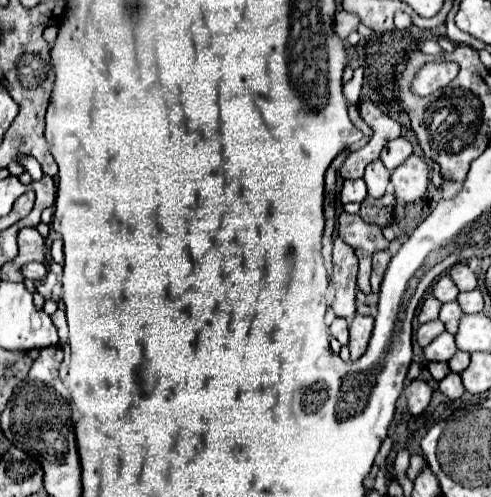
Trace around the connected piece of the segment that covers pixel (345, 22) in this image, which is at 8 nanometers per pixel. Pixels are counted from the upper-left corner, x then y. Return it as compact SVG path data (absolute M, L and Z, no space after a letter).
M336 12L336 16L334 16L334 32L336 32L342 40L346 40L348 34L354 32L358 24L360 24L360 20L358 20L356 16L352 16L352 14Z

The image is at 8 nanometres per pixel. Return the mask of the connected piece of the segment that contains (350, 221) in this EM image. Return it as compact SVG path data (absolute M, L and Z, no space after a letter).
M342 212L338 218L338 236L352 244L358 260L358 288L364 294L370 294L370 272L372 272L372 254L388 248L388 240L382 236L382 230L374 224L366 224L358 214Z

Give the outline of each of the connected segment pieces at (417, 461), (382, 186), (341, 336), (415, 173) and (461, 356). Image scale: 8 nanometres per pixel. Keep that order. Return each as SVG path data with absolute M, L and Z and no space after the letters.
M412 454L410 456L410 468L408 468L408 478L410 480L416 480L416 476L422 472L422 468L424 468L424 458L422 456L418 456L418 454Z
M374 160L366 166L364 182L368 184L368 196L382 198L382 194L386 194L388 186L390 186L390 172L386 170L386 166L380 160Z
M336 318L332 324L330 324L330 332L332 336L340 342L340 344L346 344L348 342L348 322L344 318Z
M412 154L404 164L400 164L392 172L392 186L394 196L400 202L416 202L422 198L428 188L428 166L424 158Z
M456 352L456 356L448 362L448 366L450 366L450 370L452 372L462 372L466 366L468 366L468 362L470 362L470 354L466 354L466 352Z

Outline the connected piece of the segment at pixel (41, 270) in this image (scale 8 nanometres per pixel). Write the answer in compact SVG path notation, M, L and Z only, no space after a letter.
M30 262L30 264L26 264L26 266L22 268L22 272L24 272L24 276L26 276L26 278L30 278L30 280L38 282L38 280L44 280L44 278L46 278L48 268L46 268L46 264Z

